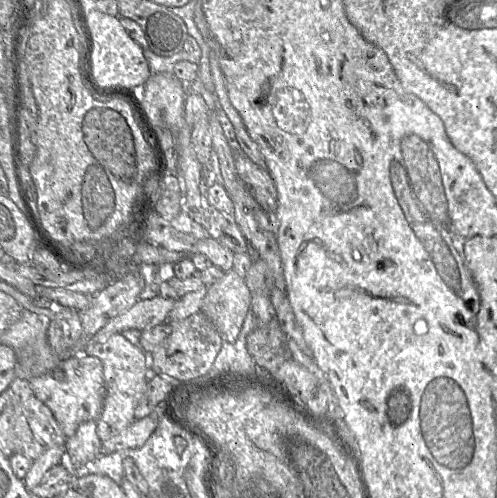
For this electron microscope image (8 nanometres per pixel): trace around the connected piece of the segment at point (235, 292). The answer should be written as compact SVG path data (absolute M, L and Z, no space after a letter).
M233 269L224 273L222 279L208 287L202 299L200 311L214 324L223 341L233 343L237 340L244 319L250 309L252 293L248 289L244 278Z

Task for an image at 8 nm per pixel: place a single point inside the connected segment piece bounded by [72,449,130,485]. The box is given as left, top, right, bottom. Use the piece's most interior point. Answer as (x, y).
(111, 465)

